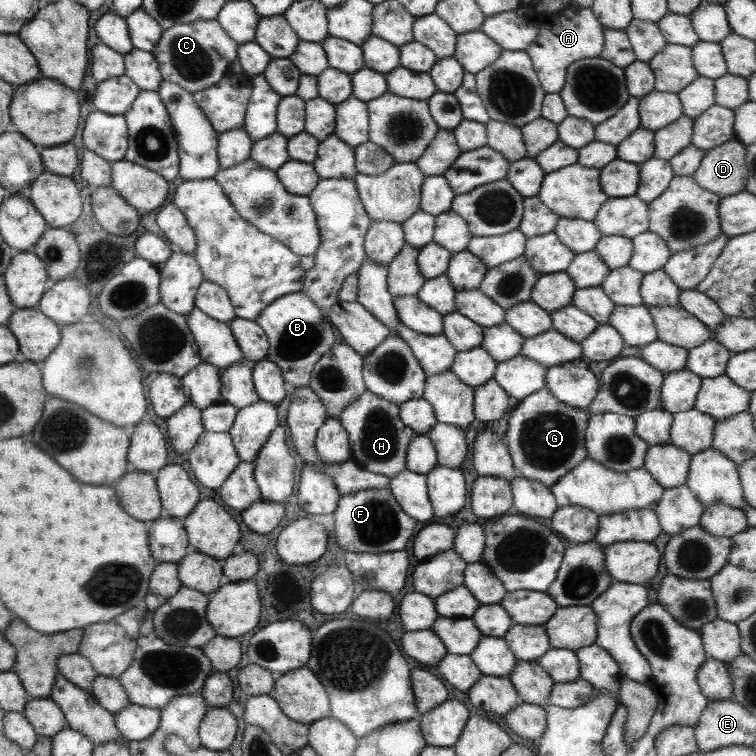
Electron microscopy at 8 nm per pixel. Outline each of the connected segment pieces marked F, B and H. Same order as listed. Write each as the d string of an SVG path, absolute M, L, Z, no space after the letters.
M373 488L340 496L333 516L333 538L338 547L351 553L381 554L404 550L417 524L401 510L388 489Z
M299 291L273 300L261 310L255 322L267 338L266 359L277 365L283 380L297 389L308 386L313 366L335 343L335 334L325 313Z
M365 389L338 416L341 426L347 432L351 459L363 469L393 478L406 469L405 455L409 441L415 436L398 417L398 406L374 396Z

